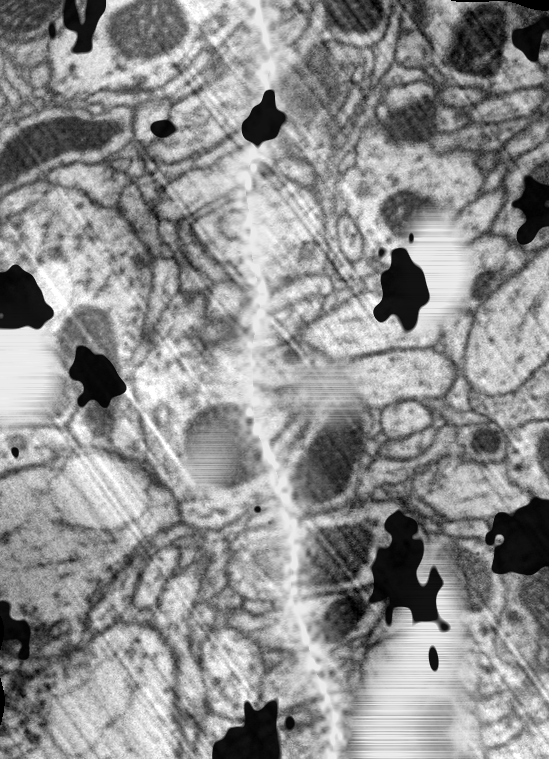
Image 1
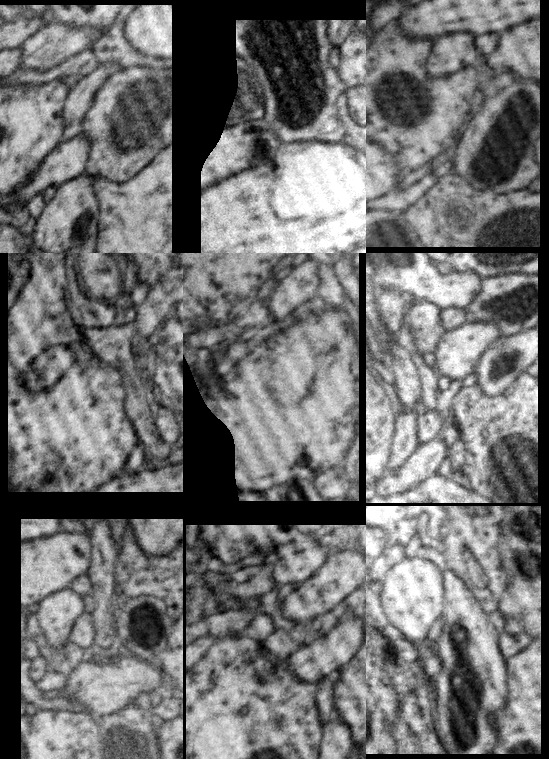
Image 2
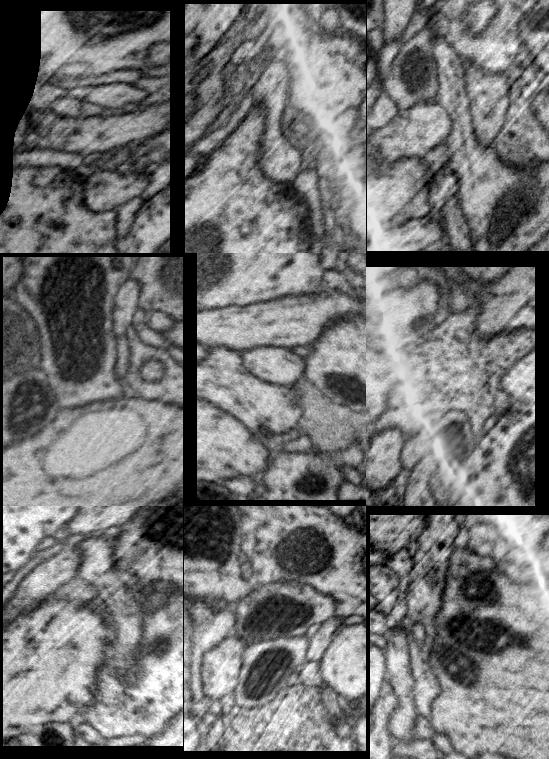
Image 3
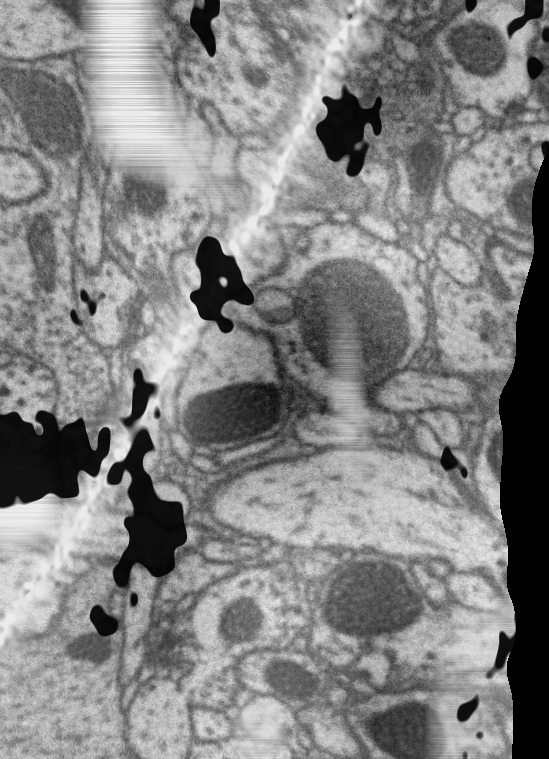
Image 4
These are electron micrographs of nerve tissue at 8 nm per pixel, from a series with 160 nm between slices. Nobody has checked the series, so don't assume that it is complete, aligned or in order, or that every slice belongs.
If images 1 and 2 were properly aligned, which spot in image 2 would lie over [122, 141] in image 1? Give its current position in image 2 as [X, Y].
[289, 589]

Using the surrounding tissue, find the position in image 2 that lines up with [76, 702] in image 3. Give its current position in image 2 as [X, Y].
[314, 451]

